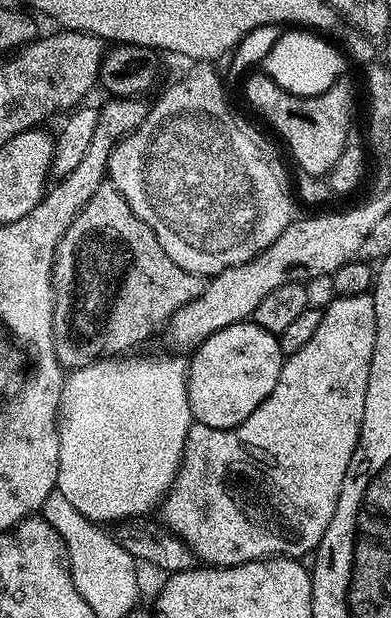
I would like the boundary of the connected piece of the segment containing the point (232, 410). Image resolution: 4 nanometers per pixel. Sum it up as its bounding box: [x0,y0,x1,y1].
[187,322,283,428]

